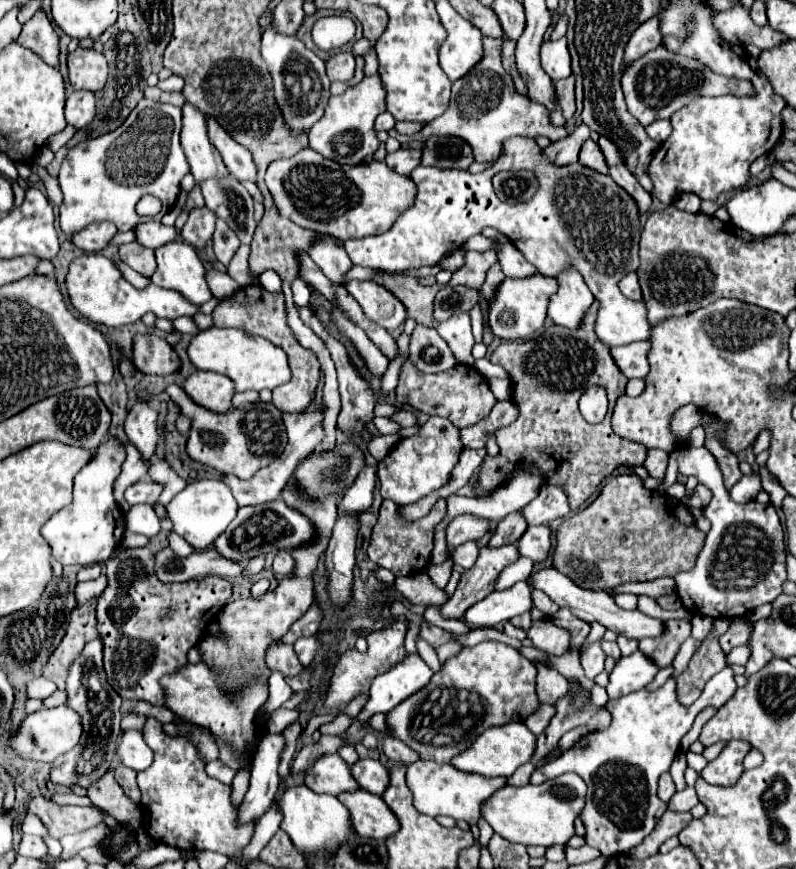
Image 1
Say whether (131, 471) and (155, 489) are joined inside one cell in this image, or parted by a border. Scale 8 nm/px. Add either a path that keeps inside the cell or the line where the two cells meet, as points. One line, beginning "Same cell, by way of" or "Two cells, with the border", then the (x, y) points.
Two cells, with the border (131, 507), (124, 498), (126, 488), (147, 476)

